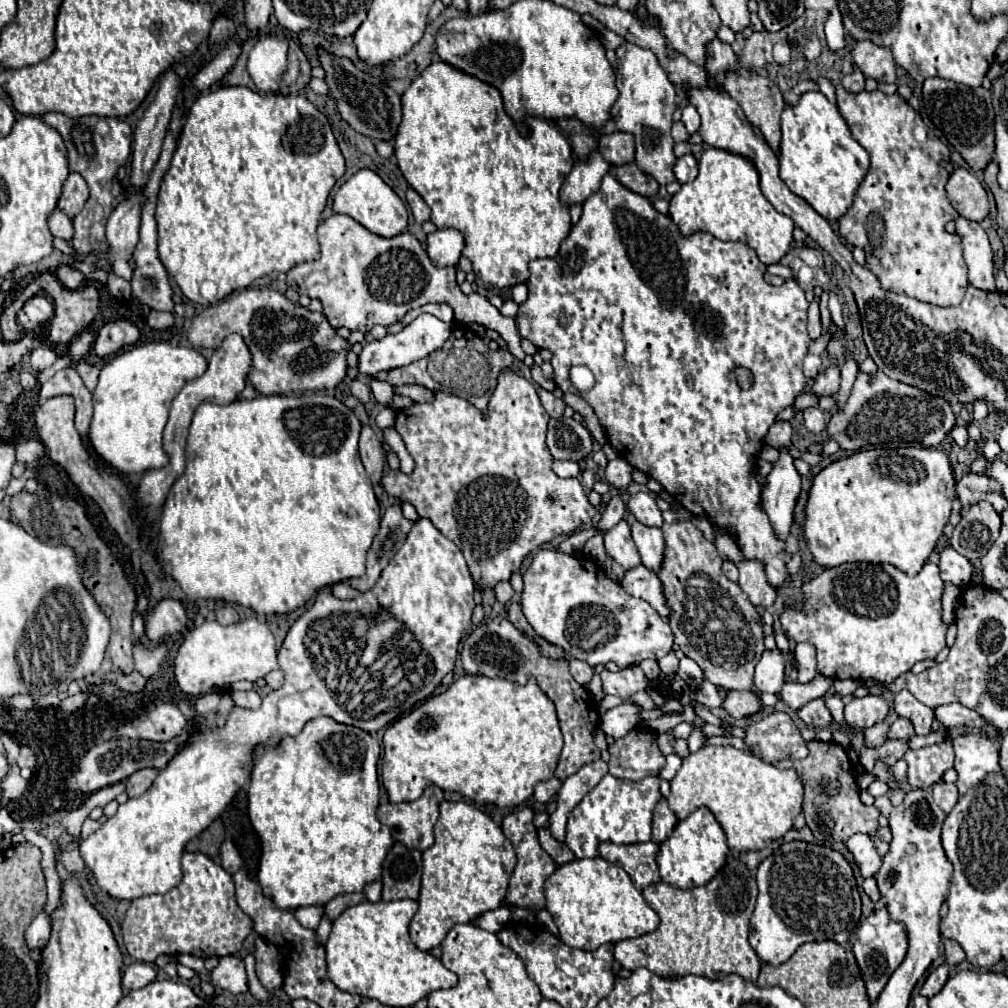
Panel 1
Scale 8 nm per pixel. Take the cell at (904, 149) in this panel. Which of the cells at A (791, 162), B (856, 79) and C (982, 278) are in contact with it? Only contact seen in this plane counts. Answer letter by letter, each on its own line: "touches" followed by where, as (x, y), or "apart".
A: touches (862, 147)
B: touches (849, 91)
C: touches (963, 257)

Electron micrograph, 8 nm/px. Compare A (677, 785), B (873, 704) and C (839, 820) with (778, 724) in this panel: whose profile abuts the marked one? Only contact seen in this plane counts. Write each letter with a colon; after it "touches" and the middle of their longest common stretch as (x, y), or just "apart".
A: touches (762, 759)
B: apart
C: touches (796, 758)

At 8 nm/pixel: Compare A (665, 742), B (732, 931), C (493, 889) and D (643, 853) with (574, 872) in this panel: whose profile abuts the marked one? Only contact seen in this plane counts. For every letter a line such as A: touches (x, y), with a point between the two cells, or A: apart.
A: apart
B: touches (649, 931)
C: apart
D: touches (614, 864)

